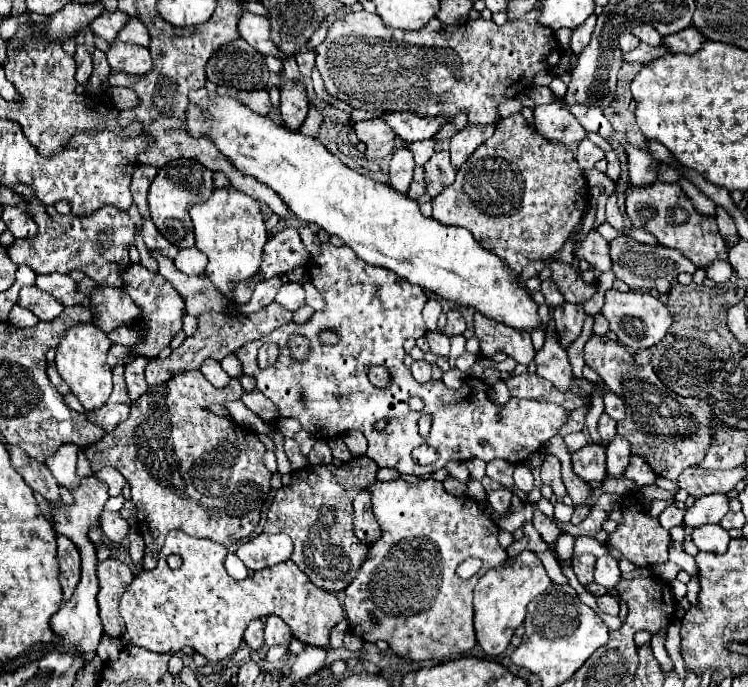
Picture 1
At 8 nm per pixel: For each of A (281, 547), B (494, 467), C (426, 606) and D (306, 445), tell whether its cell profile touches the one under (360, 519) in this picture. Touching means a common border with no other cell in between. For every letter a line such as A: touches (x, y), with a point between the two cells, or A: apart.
A: apart
B: apart
C: touches (374, 516)
D: apart

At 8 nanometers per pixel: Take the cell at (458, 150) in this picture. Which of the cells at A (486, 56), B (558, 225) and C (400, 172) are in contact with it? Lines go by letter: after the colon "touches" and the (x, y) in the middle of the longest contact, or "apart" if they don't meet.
A: touches (482, 123)
B: touches (478, 145)
C: apart

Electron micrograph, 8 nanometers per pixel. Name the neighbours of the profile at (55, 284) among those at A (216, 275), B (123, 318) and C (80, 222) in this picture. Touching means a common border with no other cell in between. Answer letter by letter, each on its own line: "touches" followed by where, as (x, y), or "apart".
A: apart
B: touches (90, 302)
C: touches (52, 273)

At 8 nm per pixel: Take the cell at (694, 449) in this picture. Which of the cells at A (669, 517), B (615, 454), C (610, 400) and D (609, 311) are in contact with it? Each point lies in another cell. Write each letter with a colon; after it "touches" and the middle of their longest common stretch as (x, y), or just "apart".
A: apart
B: touches (626, 440)
C: touches (622, 400)
D: touches (625, 346)

